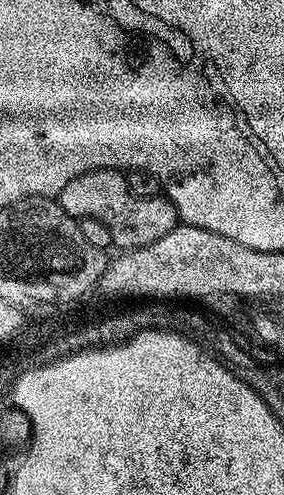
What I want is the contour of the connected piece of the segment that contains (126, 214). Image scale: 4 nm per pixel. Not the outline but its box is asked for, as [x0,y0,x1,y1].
[56,168,180,250]

